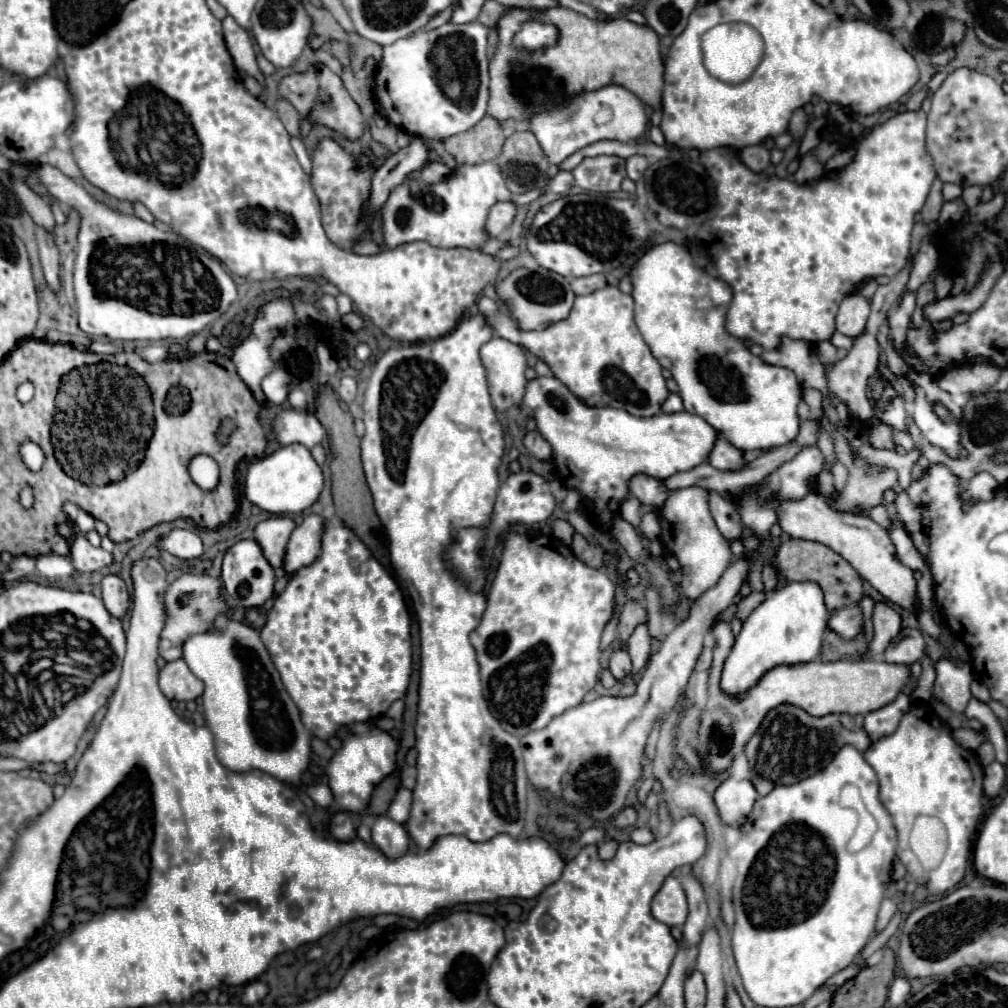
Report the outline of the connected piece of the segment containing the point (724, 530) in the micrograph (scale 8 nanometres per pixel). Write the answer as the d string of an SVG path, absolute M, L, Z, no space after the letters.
M708 491L708 503L710 503L710 513L718 525L718 531L726 539L738 539L742 527L740 527L740 515L736 515L736 507L716 491Z

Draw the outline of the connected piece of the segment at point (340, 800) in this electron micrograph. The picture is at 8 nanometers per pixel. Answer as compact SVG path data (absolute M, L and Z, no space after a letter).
M356 723L352 737L344 739L342 747L328 761L326 767L326 775L330 779L330 789L334 793L336 805L344 811L356 813L366 809L368 797L376 789L376 785L380 785L390 773L396 771L396 751L398 745L388 733L376 729L372 723Z

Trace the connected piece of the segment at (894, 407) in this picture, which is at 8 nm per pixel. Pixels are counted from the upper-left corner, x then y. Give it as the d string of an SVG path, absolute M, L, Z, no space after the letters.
M894 397L886 411L878 411L878 417L882 423L890 425L892 429L904 429L904 417L906 417L904 401L900 397Z

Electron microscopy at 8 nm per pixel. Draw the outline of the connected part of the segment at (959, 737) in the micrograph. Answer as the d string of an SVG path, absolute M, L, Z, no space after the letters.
M966 727L954 729L954 731L952 731L952 737L954 737L962 747L966 747L966 749L978 749L978 745L986 739L984 733L978 735L978 733L974 733L972 729L966 729Z

